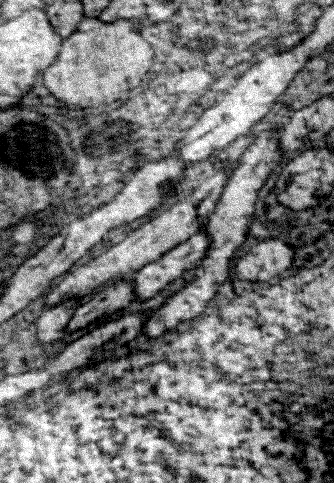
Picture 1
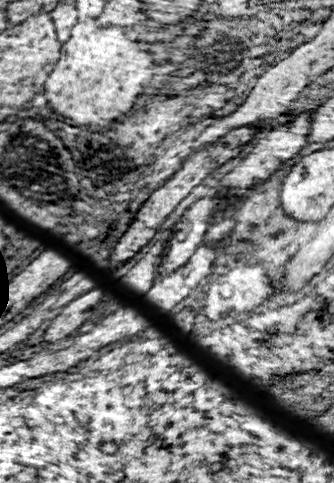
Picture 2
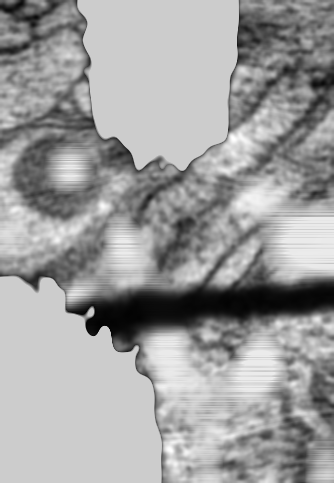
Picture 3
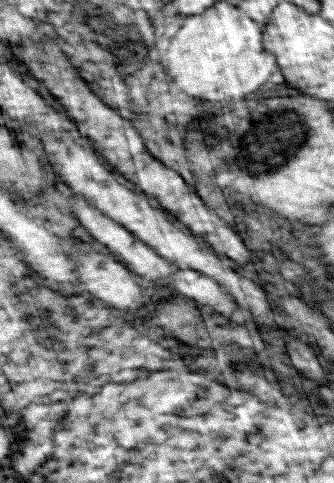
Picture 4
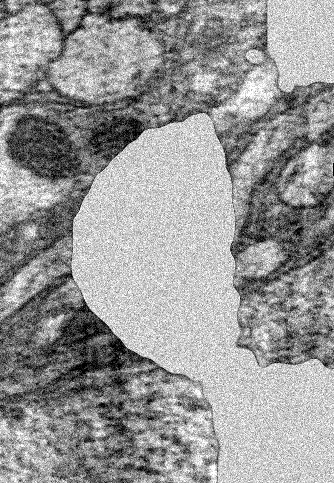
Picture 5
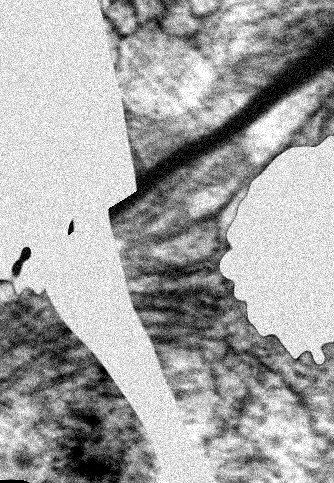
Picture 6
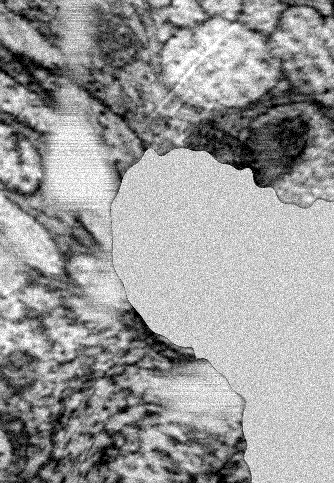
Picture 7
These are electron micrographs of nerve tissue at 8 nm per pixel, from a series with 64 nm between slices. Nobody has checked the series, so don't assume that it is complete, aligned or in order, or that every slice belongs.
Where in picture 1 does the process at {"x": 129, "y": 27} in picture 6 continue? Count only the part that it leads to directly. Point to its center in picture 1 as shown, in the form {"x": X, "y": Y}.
{"x": 65, "y": 12}

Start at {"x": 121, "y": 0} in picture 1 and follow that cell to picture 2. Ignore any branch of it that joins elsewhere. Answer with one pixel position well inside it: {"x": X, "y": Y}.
{"x": 122, "y": 11}

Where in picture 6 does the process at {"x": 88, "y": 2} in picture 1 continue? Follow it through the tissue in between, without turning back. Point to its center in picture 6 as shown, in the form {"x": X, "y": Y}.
{"x": 148, "y": 4}

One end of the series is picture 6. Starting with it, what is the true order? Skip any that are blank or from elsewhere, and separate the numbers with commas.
6, 3, 4, 7, 2, 5, 1

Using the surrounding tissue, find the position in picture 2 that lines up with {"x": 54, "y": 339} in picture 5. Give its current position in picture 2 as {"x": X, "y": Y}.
{"x": 80, "y": 320}

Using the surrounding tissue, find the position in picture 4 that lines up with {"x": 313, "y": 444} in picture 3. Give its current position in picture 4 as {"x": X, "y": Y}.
{"x": 35, "y": 478}

